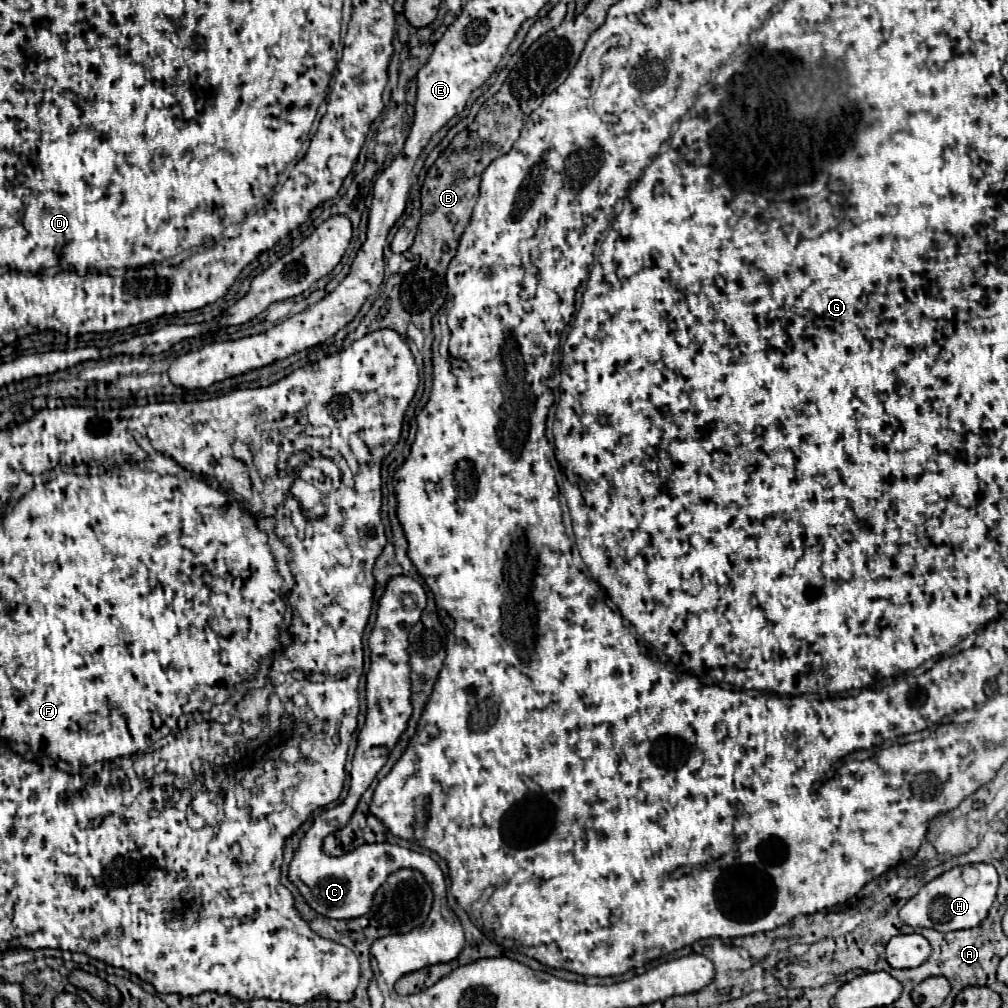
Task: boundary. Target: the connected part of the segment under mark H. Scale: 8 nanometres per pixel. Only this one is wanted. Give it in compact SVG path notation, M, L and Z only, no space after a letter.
M988 863L960 865L926 883L900 909L900 919L910 927L930 927L936 931L958 931L976 927L990 911L998 891L998 873Z

